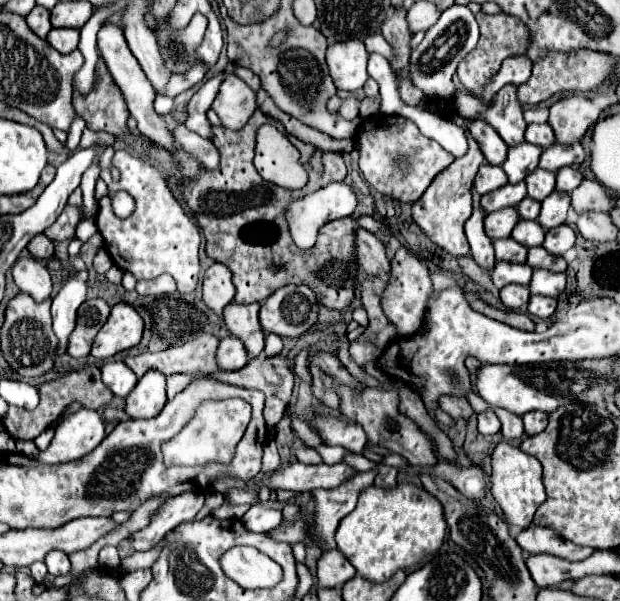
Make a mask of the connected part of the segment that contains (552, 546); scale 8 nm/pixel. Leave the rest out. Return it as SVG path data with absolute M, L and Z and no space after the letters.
M529 526L517 536L517 544L527 552L527 554L553 554L565 560L585 560L589 558L595 550L577 546L569 540L563 540L555 530L543 528L543 526Z

